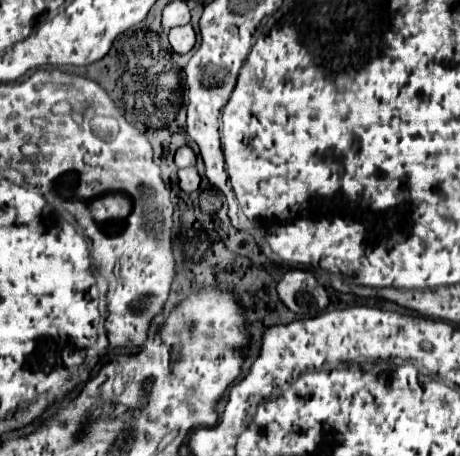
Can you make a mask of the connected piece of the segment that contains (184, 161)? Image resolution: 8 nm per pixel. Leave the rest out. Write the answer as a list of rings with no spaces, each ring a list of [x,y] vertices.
[[[182,146],[178,148],[176,152],[176,166],[178,168],[188,168],[188,166],[194,166],[196,164],[196,154],[192,152],[190,146]]]

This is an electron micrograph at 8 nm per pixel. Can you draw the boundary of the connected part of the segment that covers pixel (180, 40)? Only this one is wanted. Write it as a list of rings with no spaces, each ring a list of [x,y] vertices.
[[[190,24],[180,26],[180,28],[172,28],[168,38],[170,38],[170,46],[172,46],[174,54],[188,54],[196,42],[196,34]]]

